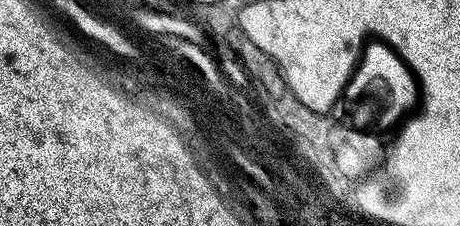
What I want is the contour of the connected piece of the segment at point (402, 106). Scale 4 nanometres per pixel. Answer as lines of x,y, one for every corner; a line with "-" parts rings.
365,33
354,45
349,71
353,71
349,93
343,93
341,97
331,99
331,107
329,109
325,107
320,114
343,123
345,130
342,132
341,139
344,144
347,144
350,139
375,139
379,147
385,147
385,155
393,153
393,149
400,144
400,140
404,139
408,120
414,118
416,113
423,108
423,96
417,70
402,56
398,48
389,45
385,37
379,36
378,33

